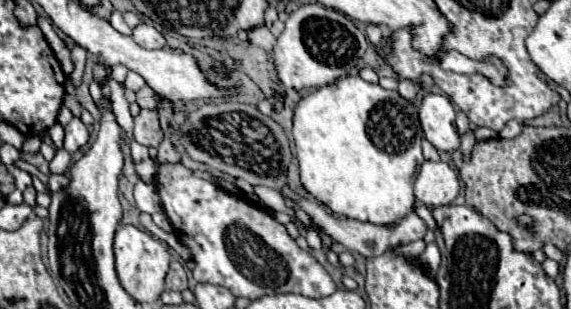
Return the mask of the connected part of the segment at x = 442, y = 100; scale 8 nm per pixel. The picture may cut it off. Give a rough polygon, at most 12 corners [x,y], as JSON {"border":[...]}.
{"border":[[429,93],[419,109],[427,141],[459,149],[455,109],[445,95]]}

